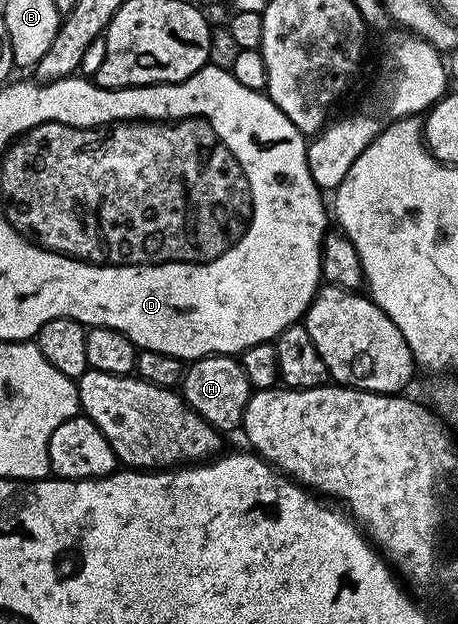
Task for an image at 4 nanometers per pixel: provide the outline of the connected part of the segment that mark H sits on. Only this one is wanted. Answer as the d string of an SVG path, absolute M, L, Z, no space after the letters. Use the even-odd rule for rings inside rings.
M214 353L211 357L198 357L190 365L193 366L184 370L179 381L179 392L185 398L185 404L222 435L228 435L232 429L240 430L251 392L240 360L233 355Z

